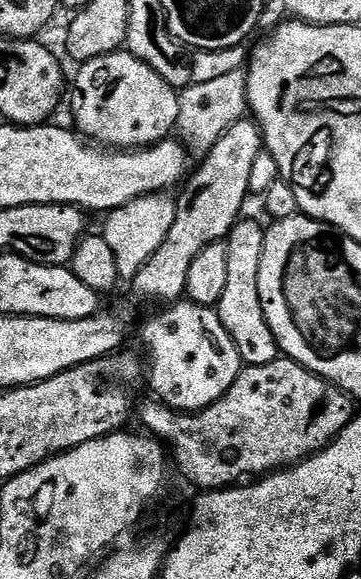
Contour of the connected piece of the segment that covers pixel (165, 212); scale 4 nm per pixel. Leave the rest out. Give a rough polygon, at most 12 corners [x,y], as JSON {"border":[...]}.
{"border":[[168,194],[115,209],[103,228],[121,279],[131,281],[167,241]]}

